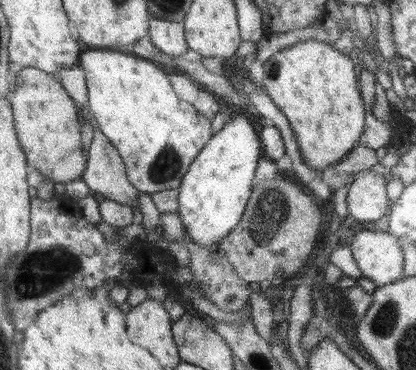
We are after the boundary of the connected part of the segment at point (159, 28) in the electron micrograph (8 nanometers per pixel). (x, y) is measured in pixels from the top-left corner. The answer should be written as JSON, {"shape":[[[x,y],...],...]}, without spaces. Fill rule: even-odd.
{"shape":[[[155,16],[149,18],[149,37],[155,48],[164,54],[179,58],[187,52],[183,22],[159,20]]]}

